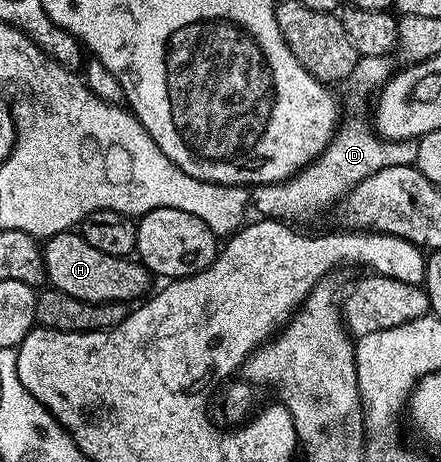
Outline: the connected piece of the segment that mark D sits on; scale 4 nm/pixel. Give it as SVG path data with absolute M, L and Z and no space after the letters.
M358 120L343 121L331 142L316 160L291 179L276 184L257 184L249 189L249 203L257 215L280 219L292 224L314 219L336 205L371 174L388 166L415 165L418 156L417 139L387 141L368 127L363 130Z

